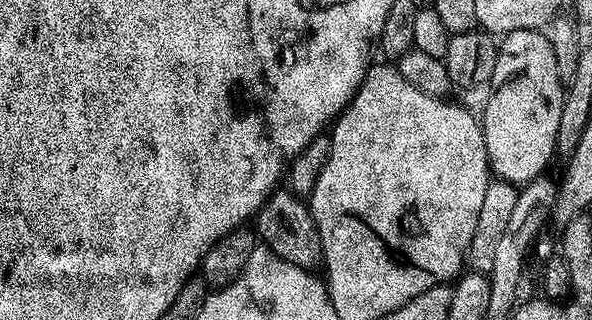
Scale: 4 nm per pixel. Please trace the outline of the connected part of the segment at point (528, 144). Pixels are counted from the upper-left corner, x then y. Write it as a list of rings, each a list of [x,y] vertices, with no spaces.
[[[520,29],[501,36],[496,69],[488,87],[490,96],[480,122],[491,172],[507,183],[528,184],[543,174],[550,159],[555,158],[554,150],[564,126],[564,84],[557,75],[552,47],[541,31]]]

